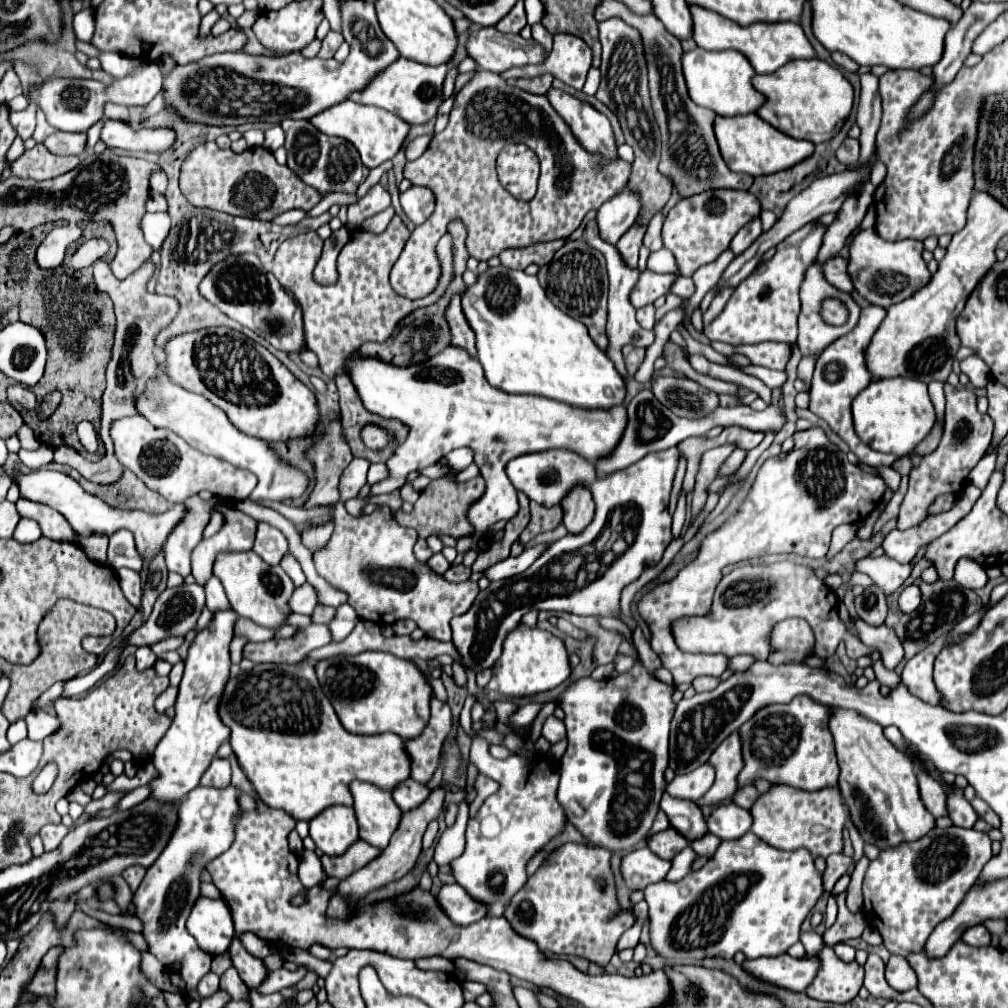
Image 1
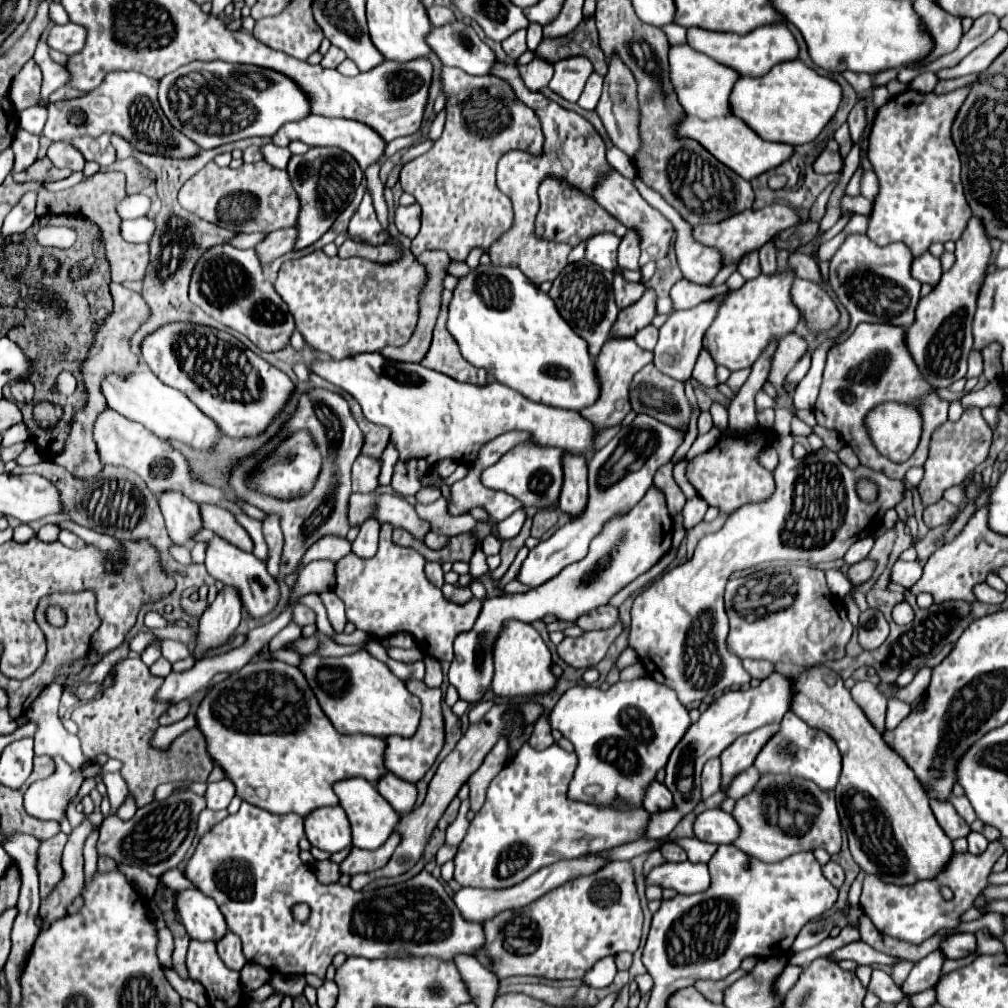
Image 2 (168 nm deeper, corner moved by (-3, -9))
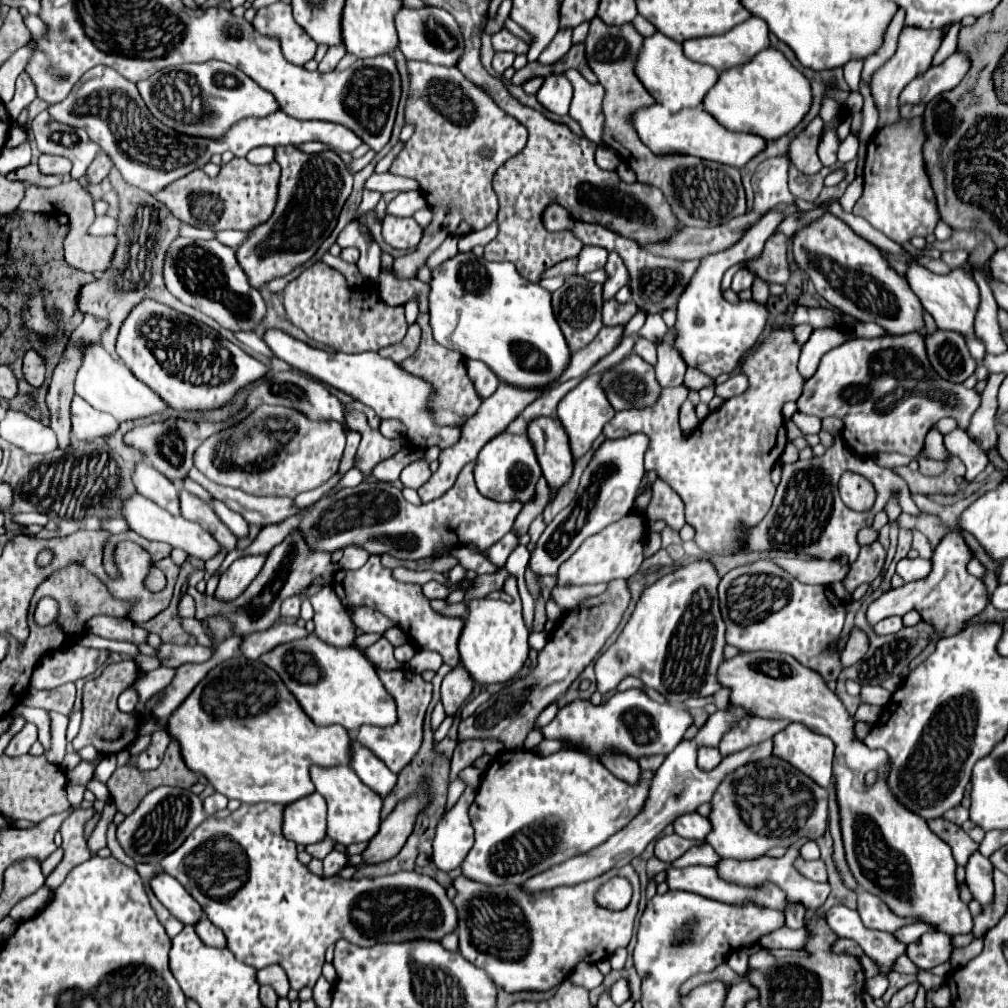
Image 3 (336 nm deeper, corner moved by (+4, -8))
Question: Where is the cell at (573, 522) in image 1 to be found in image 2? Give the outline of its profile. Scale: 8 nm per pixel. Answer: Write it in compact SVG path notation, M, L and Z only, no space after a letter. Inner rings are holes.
M563 454L563 486L559 510L577 516L587 502L587 458L585 454Z

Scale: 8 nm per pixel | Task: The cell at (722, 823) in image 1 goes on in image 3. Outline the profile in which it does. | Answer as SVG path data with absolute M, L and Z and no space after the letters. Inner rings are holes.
M688 813L674 821L674 831L684 839L704 841L710 833L710 819L702 817L700 813Z

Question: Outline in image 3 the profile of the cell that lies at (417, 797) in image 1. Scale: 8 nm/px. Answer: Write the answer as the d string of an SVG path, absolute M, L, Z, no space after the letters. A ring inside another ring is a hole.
M354 743L352 745L352 769L356 771L356 775L370 787L374 789L380 797L386 797L394 787L398 777L394 773L390 773L390 769L386 769L386 765L382 765L382 761L378 761L378 757L368 751L366 747Z

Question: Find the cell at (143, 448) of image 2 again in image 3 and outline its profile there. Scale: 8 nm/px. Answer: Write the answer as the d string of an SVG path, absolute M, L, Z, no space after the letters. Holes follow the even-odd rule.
M74 397L70 415L72 415L74 435L80 441L106 443L106 437L116 433L120 427L120 423L114 417L110 417L102 411L96 411L90 403L82 401L82 397Z

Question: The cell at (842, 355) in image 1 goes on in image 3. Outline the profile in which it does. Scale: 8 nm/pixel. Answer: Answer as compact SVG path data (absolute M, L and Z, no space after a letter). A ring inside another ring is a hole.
M920 333L906 335L882 335L874 339L854 337L826 353L816 373L806 381L800 395L798 411L806 415L838 417L844 423L842 439L854 453L878 455L878 453L900 453L908 455L908 433L924 433L924 421L940 421L942 417L956 417L960 427L966 429L972 413L980 405L980 395L974 389L954 385L940 379L928 363L924 339Z

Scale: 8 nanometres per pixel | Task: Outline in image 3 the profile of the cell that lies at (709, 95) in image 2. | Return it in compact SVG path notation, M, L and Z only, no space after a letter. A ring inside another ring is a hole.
M654 33L652 37L644 39L636 63L636 75L642 81L642 85L650 91L650 95L656 99L656 103L678 113L682 109L700 107L706 93L716 85L720 73L710 65L690 61L682 53L682 45L678 45L678 41L670 41L670 37L662 37L662 33Z

